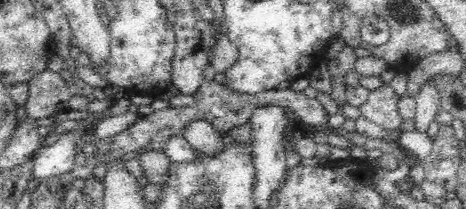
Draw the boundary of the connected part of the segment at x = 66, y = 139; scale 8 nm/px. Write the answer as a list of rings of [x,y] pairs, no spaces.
[[[76,127],[64,132],[52,145],[38,148],[32,157],[32,178],[39,182],[70,172],[75,162],[76,141],[86,131],[86,127]]]

